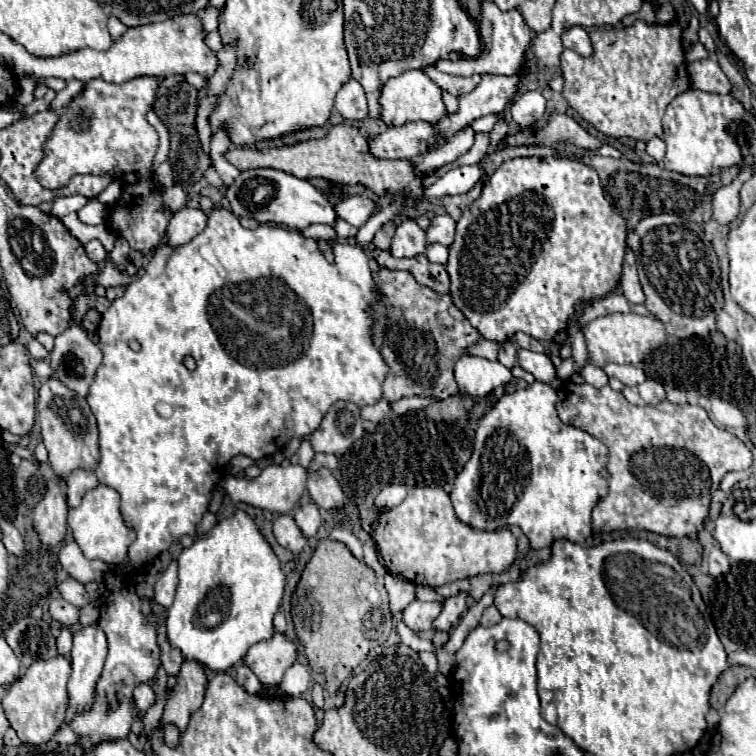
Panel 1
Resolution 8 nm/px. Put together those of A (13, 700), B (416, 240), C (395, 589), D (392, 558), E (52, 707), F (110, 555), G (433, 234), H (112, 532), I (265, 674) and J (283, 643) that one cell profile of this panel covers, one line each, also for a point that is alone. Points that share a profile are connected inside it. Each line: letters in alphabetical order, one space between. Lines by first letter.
A E
B
C
D
F H
G
I J

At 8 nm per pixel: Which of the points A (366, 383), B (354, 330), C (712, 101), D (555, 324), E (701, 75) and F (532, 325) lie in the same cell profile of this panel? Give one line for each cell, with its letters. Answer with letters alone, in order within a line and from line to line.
A B
C
D F
E

